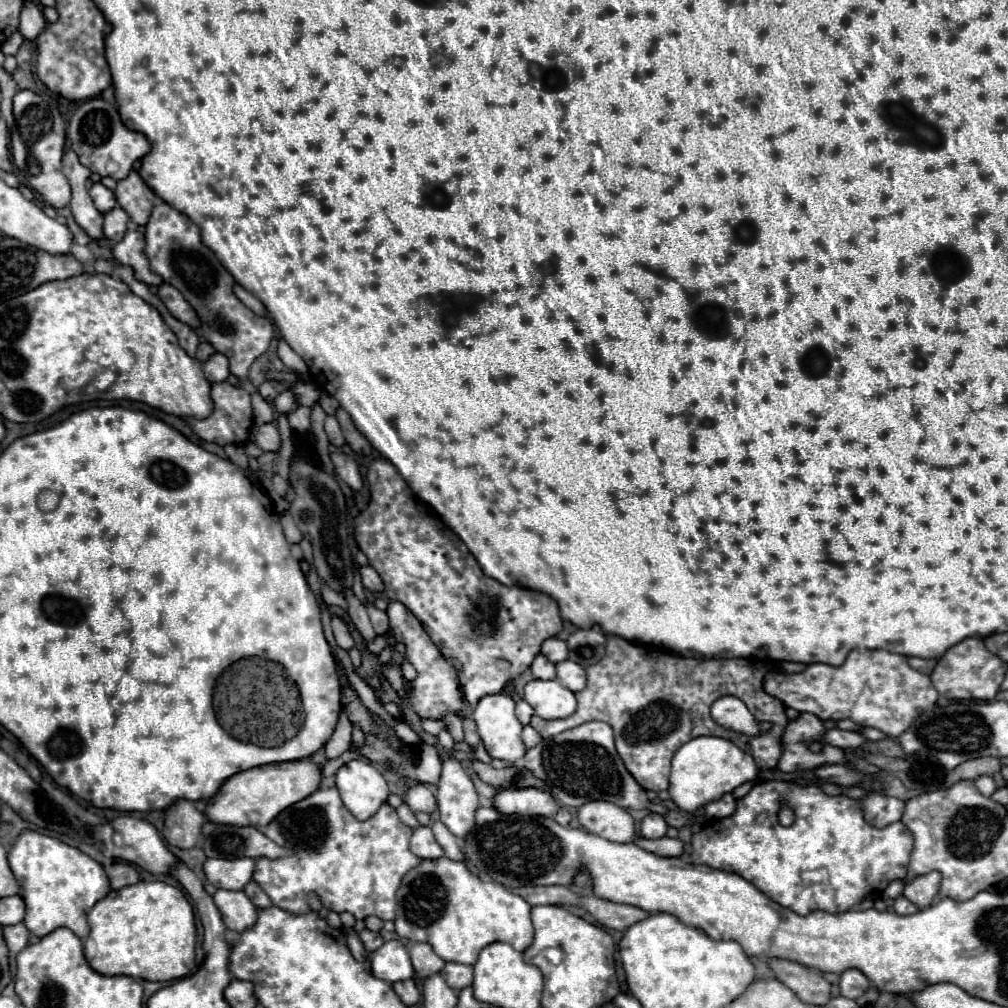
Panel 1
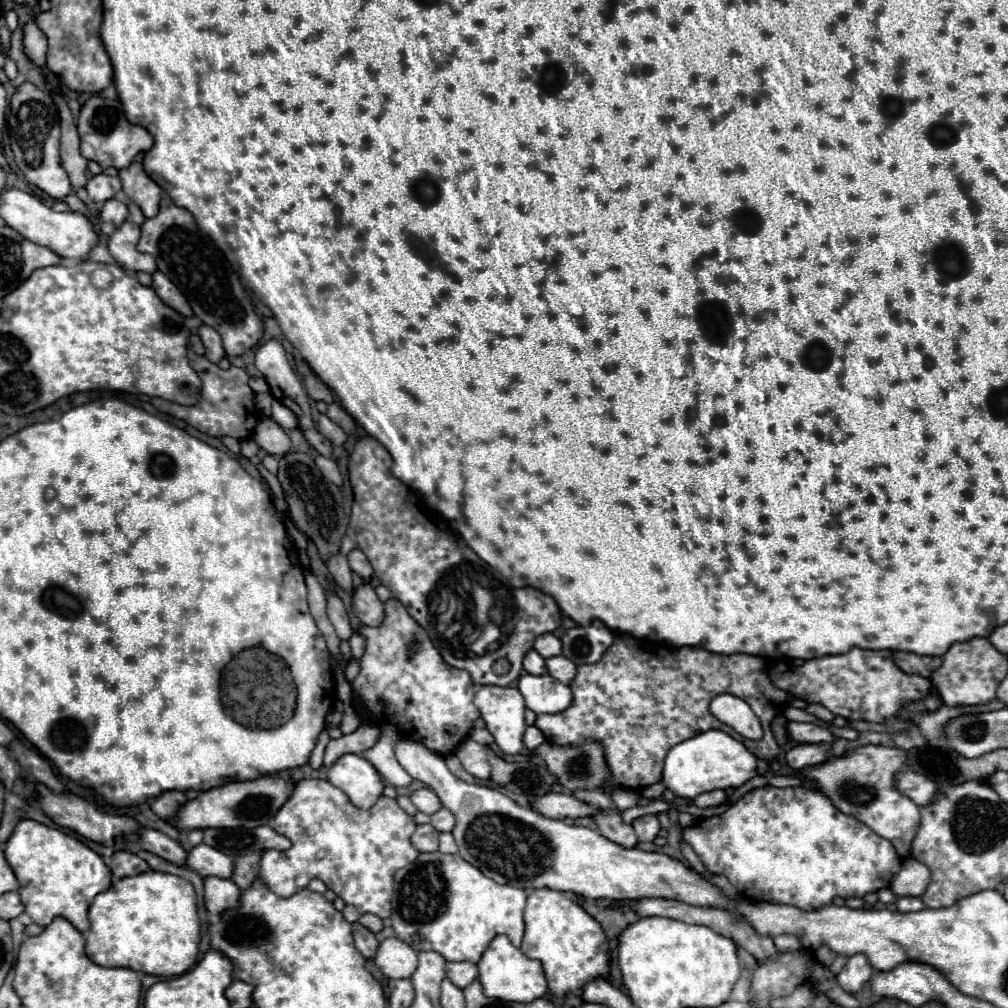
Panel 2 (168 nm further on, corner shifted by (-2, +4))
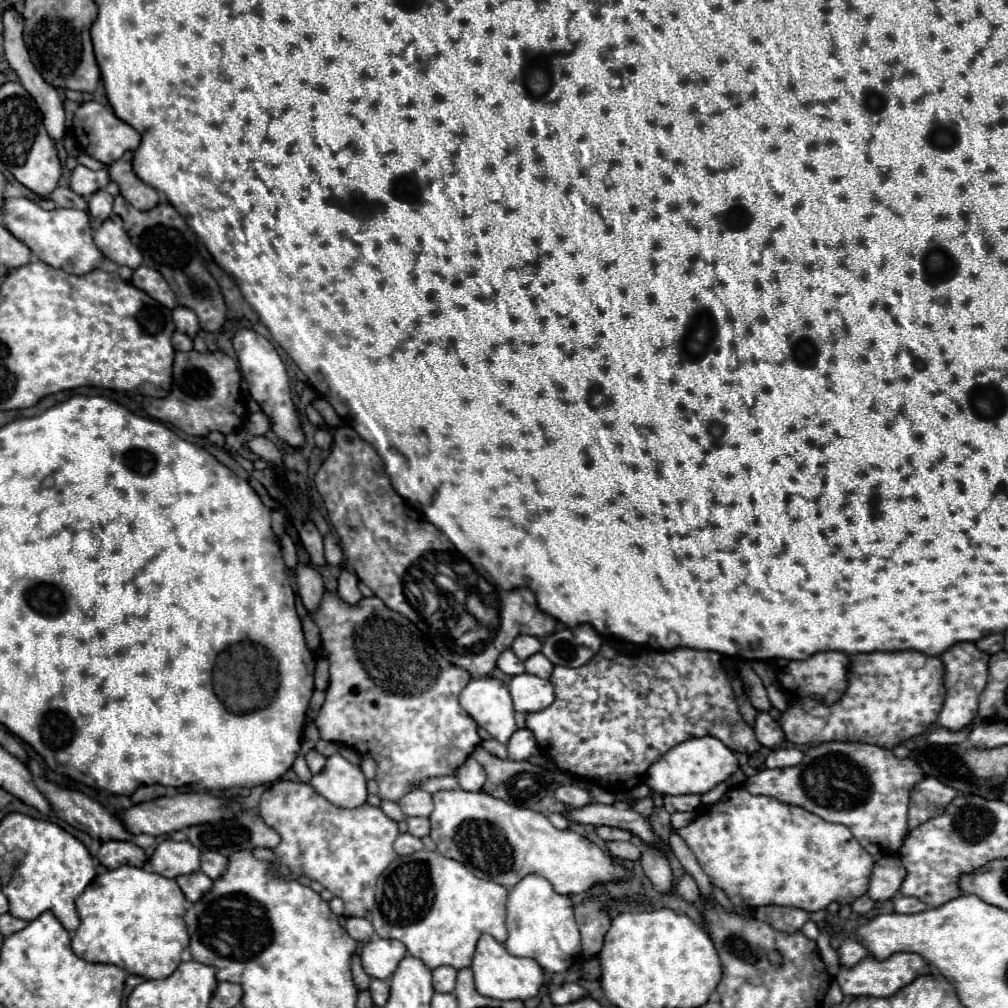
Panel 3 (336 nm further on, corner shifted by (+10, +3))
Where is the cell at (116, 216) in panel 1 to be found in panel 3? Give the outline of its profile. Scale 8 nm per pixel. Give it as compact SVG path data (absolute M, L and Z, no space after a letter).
M97 190L89 196L89 214L95 220L107 220L113 208L113 196L107 190Z

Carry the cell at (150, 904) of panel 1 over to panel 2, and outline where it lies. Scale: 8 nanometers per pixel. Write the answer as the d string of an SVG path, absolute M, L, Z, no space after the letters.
M147 871L135 877L115 879L113 885L99 893L89 907L91 929L87 933L85 951L91 961L101 967L127 967L157 977L175 977L189 971L197 963L199 953L199 915L195 905L195 889L189 881L169 875Z

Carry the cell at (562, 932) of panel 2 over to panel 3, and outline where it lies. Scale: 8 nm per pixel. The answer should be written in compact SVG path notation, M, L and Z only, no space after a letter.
M527 874L519 884L515 884L509 890L509 898L507 898L507 918L505 918L505 926L507 926L507 940L505 940L505 948L507 952L511 952L513 956L527 956L537 960L543 970L547 972L563 972L573 964L573 958L581 956L581 934L579 928L575 924L575 916L573 916L573 902L569 896L557 894L551 884L547 880L543 880L543 876L535 876L535 874Z

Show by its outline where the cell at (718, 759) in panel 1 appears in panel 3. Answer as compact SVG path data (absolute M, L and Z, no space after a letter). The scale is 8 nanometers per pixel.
M703 736L703 738L689 738L667 754L663 754L649 770L647 770L647 786L663 796L667 794L705 794L713 790L717 784L725 782L735 770L739 762L735 754L717 738Z

